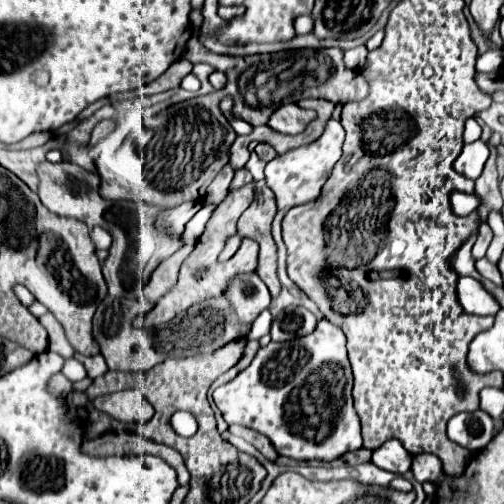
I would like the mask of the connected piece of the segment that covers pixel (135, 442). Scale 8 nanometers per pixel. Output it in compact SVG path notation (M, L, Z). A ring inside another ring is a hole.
M129 432L103 434L101 438L83 442L81 450L89 456L101 456L101 458L103 456L131 456L131 454L147 456L151 454L151 456L165 460L177 472L179 484L189 484L189 472L183 464L183 458L173 448L165 444L157 444L153 440L145 440L143 436L137 436L133 432L131 434Z

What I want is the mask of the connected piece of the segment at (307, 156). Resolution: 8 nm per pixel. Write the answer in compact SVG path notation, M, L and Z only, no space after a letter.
M329 120L323 134L305 146L293 148L285 154L275 156L267 168L265 168L265 180L267 186L273 190L275 198L277 198L277 208L279 210L289 210L293 206L305 204L309 200L315 200L323 188L323 184L327 182L335 162L341 158L341 144L345 138L345 130L337 120Z

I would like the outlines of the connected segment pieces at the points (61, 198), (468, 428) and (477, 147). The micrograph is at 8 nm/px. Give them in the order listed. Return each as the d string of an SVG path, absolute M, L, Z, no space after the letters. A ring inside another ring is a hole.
M41 162L37 164L37 176L39 176L39 188L37 194L41 202L59 216L71 216L77 218L89 226L105 226L105 212L113 206L113 202L99 196L99 178L93 172L83 170L77 164L71 162Z
M483 410L455 414L447 424L449 440L461 444L471 452L479 450L481 446L487 446L493 434L495 434L495 422Z
M483 140L463 146L461 156L455 160L455 170L467 178L477 178L483 172L483 164L489 158L489 146Z

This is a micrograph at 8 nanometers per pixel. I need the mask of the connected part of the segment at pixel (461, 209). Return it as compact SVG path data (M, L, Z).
M453 192L451 194L451 206L459 216L471 214L477 206L481 206L481 198L473 192L473 194L465 194L465 192Z

